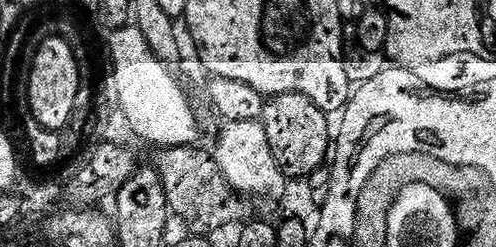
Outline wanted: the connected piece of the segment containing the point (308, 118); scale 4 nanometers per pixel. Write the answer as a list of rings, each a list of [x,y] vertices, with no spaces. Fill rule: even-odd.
[[[297,93],[270,96],[263,105],[261,122],[269,137],[269,146],[277,165],[289,179],[306,180],[327,159],[327,150],[332,150],[327,124],[328,112],[322,111],[313,101]]]

